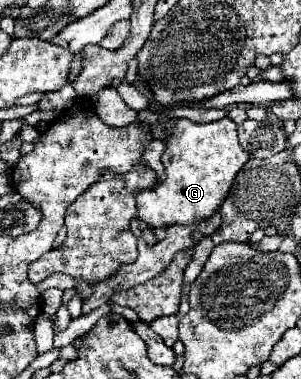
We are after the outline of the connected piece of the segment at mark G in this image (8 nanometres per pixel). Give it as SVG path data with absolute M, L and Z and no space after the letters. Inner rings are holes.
M230 117L210 123L178 119L164 145L164 179L158 179L150 189L136 191L138 217L156 229L172 227L176 223L196 225L218 211L236 173L248 161L248 153L240 147L236 137L236 123Z

